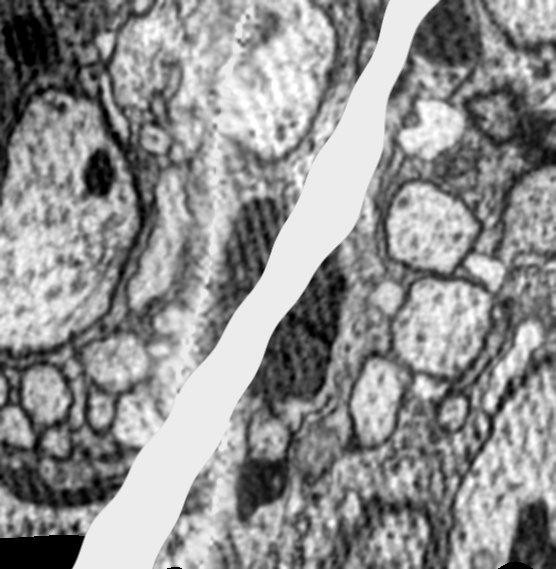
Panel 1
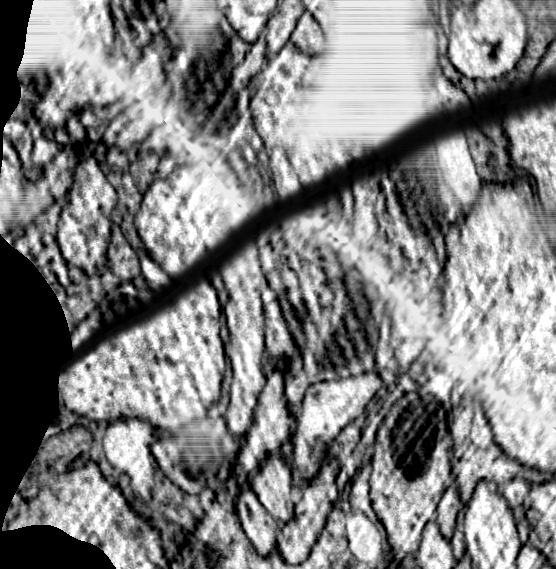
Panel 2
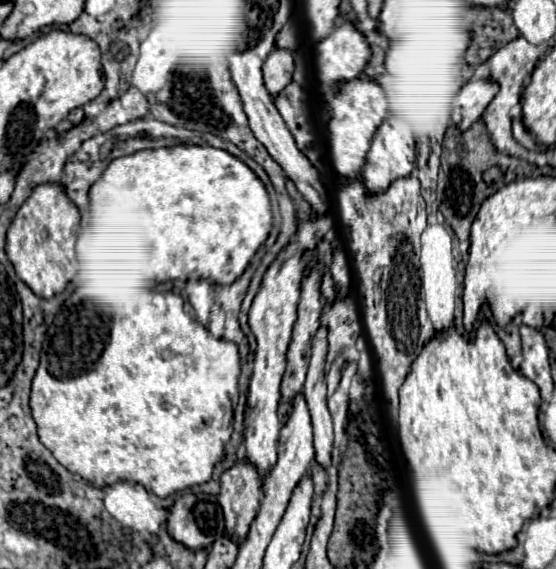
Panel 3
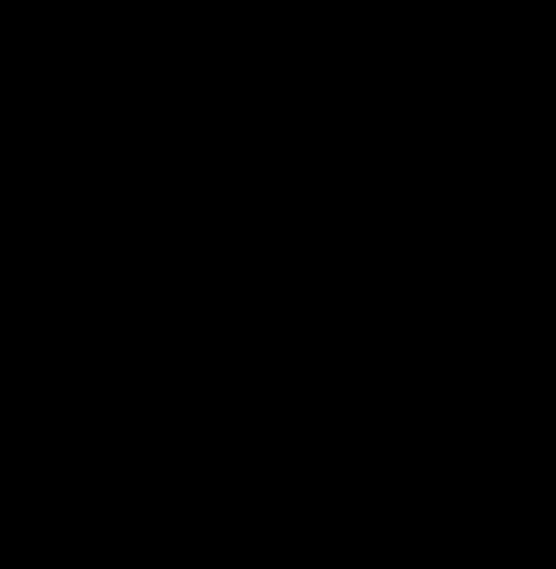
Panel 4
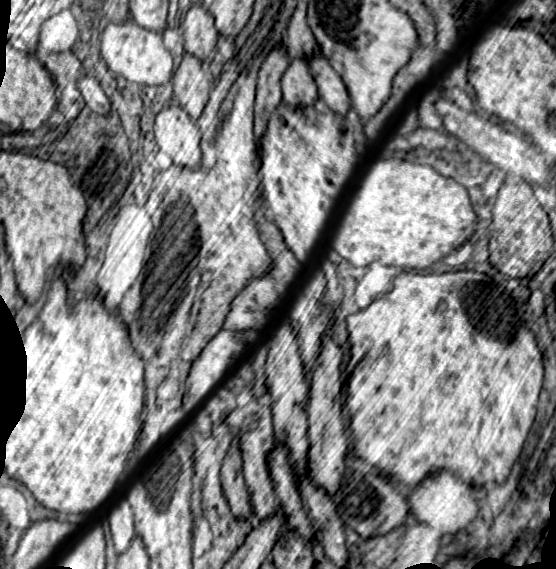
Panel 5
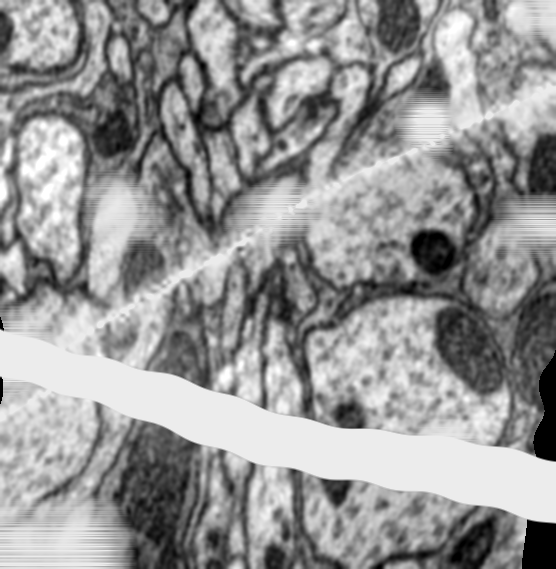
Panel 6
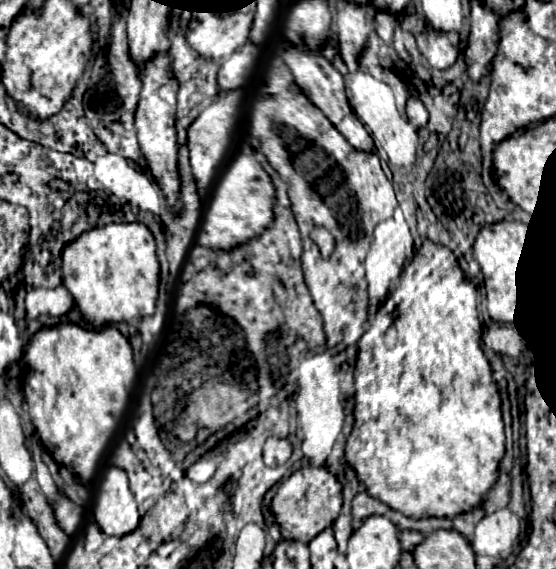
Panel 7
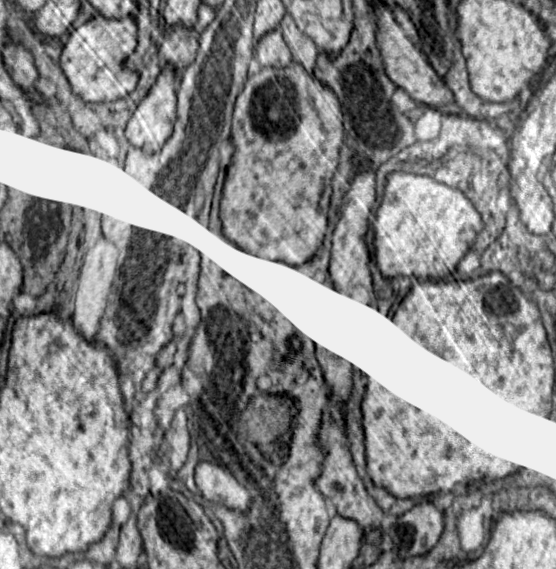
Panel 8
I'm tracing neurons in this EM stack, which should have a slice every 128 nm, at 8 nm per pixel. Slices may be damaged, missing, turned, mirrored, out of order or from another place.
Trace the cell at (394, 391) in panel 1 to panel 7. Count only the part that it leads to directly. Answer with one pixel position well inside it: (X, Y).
(111, 502)

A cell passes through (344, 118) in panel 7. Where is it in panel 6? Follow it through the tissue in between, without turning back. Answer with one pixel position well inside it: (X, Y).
(177, 125)

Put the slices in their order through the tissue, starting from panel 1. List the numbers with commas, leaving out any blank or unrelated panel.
1, 7, 8, 2, 5, 3, 6

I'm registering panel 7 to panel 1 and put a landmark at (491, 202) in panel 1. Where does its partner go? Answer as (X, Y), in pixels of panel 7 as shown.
(60, 234)

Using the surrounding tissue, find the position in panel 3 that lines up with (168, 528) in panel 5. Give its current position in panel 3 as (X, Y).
(386, 553)

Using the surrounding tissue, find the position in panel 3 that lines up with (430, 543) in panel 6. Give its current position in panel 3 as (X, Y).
(100, 483)

